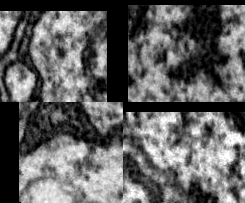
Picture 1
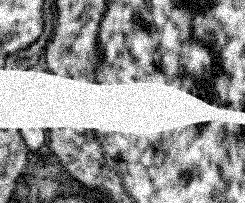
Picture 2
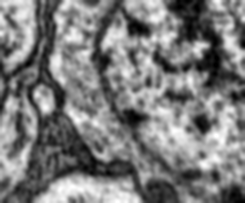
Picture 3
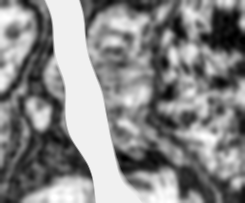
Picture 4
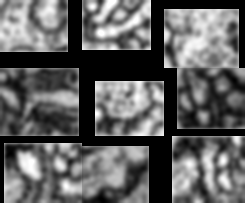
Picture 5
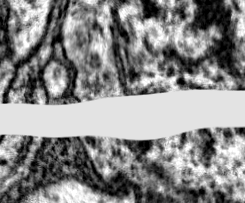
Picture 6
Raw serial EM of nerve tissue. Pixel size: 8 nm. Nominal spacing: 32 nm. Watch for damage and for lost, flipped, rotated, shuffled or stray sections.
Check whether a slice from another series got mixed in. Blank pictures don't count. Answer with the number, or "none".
5

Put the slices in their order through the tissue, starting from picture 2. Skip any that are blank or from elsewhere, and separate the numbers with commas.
2, 3, 6, 4, 1

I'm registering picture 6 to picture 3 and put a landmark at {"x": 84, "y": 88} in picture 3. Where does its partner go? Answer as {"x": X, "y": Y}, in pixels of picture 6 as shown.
{"x": 96, "y": 67}

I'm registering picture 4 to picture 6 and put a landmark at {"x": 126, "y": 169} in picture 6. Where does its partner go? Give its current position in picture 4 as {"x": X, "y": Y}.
{"x": 160, "y": 153}

